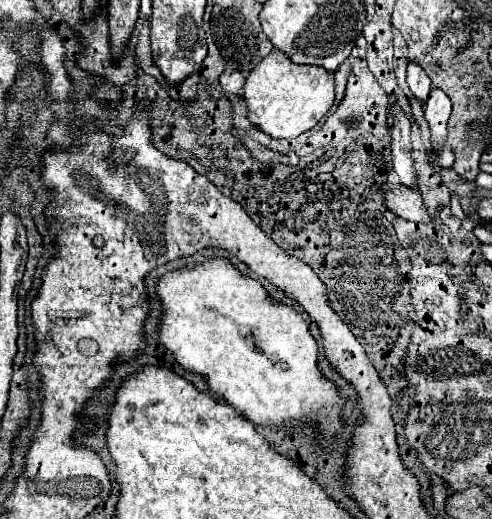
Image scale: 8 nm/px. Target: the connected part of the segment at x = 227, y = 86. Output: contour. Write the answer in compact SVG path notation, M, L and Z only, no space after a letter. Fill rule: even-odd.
M236 70L222 72L222 76L220 76L220 88L222 90L226 90L230 94L240 94L242 86L244 86L244 76L240 72L236 72Z

